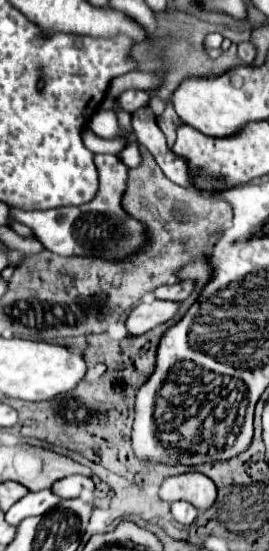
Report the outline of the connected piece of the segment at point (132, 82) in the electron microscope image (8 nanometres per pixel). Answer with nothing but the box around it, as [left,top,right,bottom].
[109,72,159,96]

